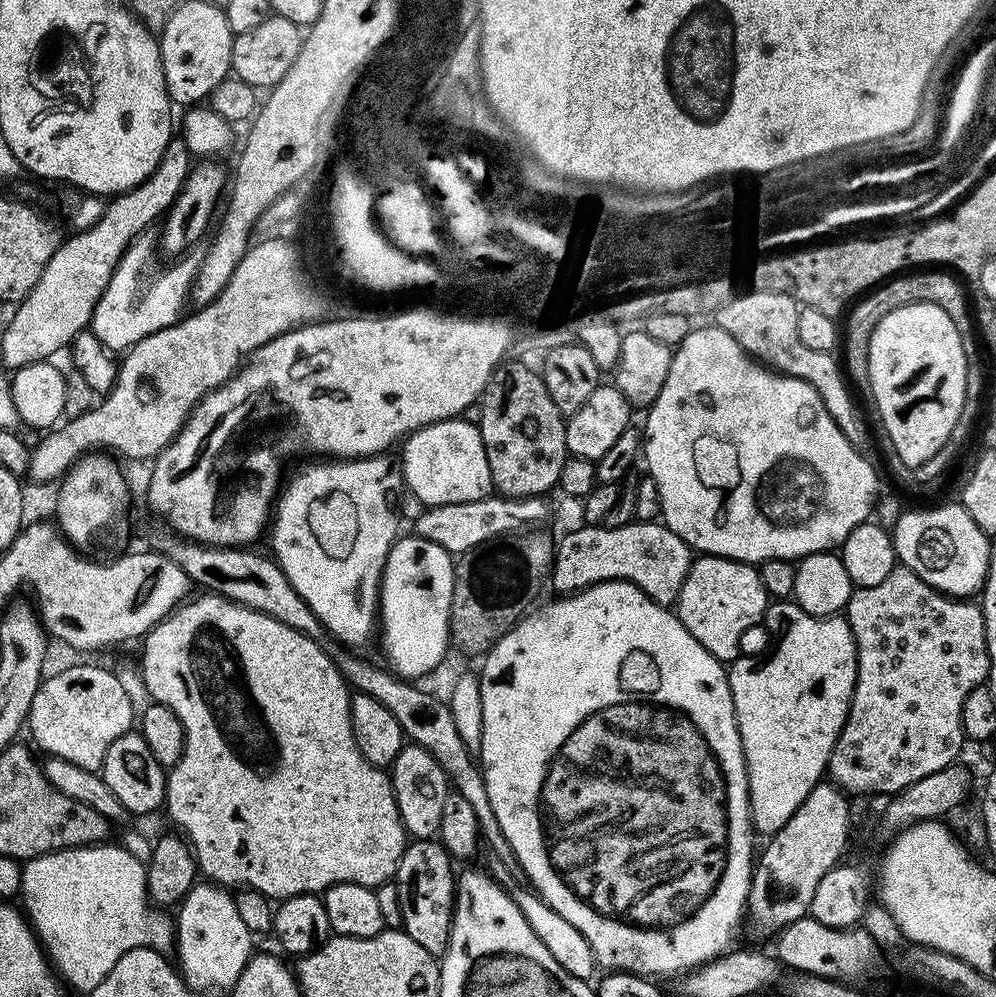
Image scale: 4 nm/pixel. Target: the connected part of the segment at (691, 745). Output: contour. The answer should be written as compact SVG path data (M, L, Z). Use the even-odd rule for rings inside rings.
M607 580L601 584L592 584L588 588L579 589L571 594L561 595L560 600L552 600L549 604L541 603L535 610L529 611L527 615L516 621L509 628L503 638L497 642L486 654L488 660L484 669L478 672L481 688L482 704L482 738L481 748L478 753L478 763L483 771L486 793L490 798L490 806L493 807L494 815L506 836L506 845L512 852L515 863L522 866L522 870L528 876L531 887L537 895L553 908L562 918L570 922L575 930L578 930L592 946L595 956L595 963L604 970L615 970L618 972L630 972L634 976L645 978L657 978L656 976L672 976L675 972L687 973L689 970L698 968L709 960L723 956L733 947L732 939L736 936L736 927L740 920L745 919L748 907L748 891L752 885L752 870L754 867L754 852L752 856L752 811L748 805L748 775L744 765L744 751L736 725L734 714L734 702L732 691L728 685L728 674L725 665L716 660L700 643L692 637L690 630L681 622L675 611L669 610L663 604L655 604L649 596L636 584L628 580Z

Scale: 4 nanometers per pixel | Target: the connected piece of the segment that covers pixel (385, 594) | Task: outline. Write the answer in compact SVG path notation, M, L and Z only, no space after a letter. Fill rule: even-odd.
M404 534L392 545L384 579L380 581L378 624L382 632L384 628L384 652L395 675L424 676L446 660L450 649L448 619L455 573L454 556L441 544L417 534Z

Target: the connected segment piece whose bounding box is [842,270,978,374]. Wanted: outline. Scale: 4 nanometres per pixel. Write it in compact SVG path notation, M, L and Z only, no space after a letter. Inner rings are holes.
M912 270L894 278L894 282L886 282L873 288L869 296L855 301L846 316L848 328L846 324L842 332L842 353L844 352L845 357L843 356L843 359L846 361L847 371L849 373L851 373L850 371L860 372L860 374L867 373L868 339L871 338L873 330L876 329L876 323L886 314L890 314L890 310L900 308L904 304L937 304L939 308L946 310L946 314L950 314L950 322L954 322L961 338L966 342L972 342L978 332L974 327L973 317L970 315L969 297L967 295L964 297L959 282L961 283L948 270Z

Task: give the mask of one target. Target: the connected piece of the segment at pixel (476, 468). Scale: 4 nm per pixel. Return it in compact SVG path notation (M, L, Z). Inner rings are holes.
M468 418L436 420L416 429L403 441L402 471L407 491L412 491L424 506L468 503L493 491L490 462L479 427Z

